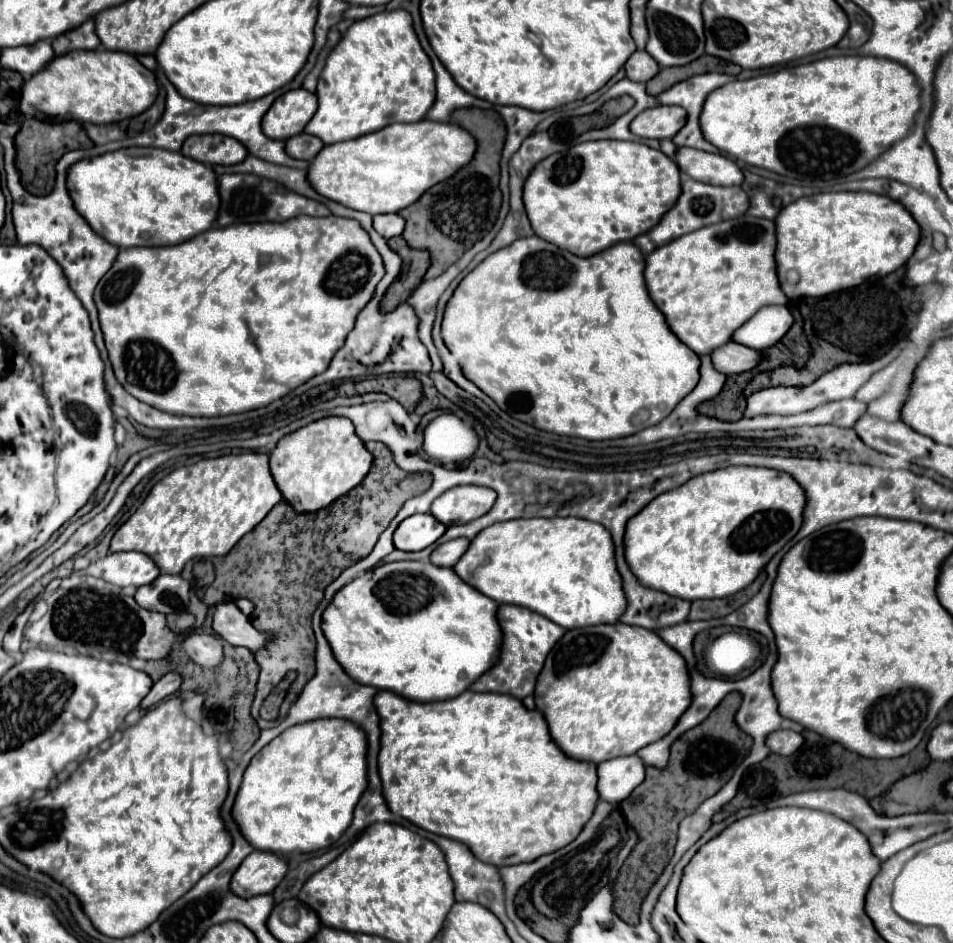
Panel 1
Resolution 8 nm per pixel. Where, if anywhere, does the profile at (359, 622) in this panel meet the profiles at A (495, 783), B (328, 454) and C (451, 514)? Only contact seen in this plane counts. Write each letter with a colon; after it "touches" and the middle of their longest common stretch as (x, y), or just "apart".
A: touches (420, 701)
B: apart
C: apart

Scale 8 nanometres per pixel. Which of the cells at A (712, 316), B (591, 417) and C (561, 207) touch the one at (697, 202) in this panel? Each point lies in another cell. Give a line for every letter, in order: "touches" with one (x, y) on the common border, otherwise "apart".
A: touches (693, 231)
B: touches (638, 248)
C: touches (663, 215)

